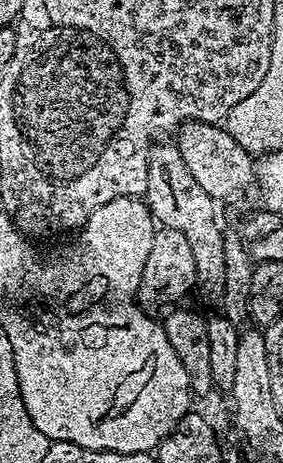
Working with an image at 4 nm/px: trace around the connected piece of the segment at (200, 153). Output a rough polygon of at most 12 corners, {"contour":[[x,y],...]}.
{"contour":[[186,121],[177,147],[216,202],[254,183],[253,158],[219,124]]}

